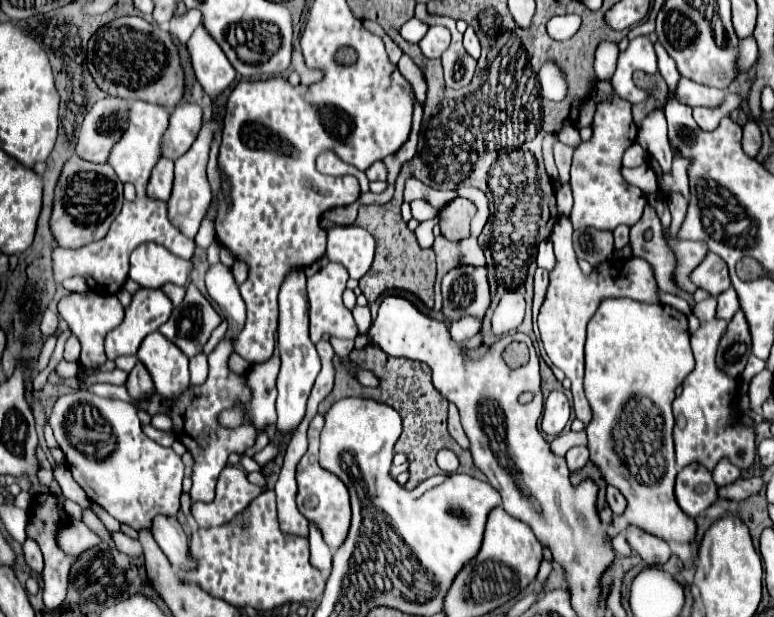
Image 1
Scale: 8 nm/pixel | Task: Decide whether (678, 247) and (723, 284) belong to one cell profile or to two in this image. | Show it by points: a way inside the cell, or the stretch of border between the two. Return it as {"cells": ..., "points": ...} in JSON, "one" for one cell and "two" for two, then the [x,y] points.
{"cells":"two","points":[[697,288],[696,285],[693,285],[689,275],[692,273],[692,270],[696,269],[696,266],[700,265],[700,262],[704,261],[709,251]]}

